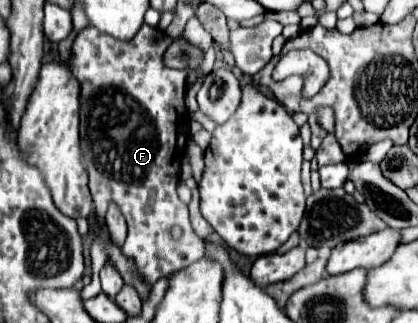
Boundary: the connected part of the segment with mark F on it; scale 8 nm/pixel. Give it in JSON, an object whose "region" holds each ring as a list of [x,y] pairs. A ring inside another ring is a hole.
{"region":[[[143,24],[129,42],[109,38],[109,34],[101,34],[97,28],[89,26],[77,34],[71,50],[71,70],[81,84],[81,152],[89,172],[89,190],[95,210],[103,216],[109,202],[119,204],[129,226],[123,254],[137,262],[139,274],[149,284],[183,270],[205,254],[205,242],[193,232],[187,204],[179,200],[175,190],[189,136],[189,114],[185,106],[187,70],[173,70],[163,64],[167,46],[169,36],[147,24]],[[173,226],[183,230],[181,238],[173,238]]]}

